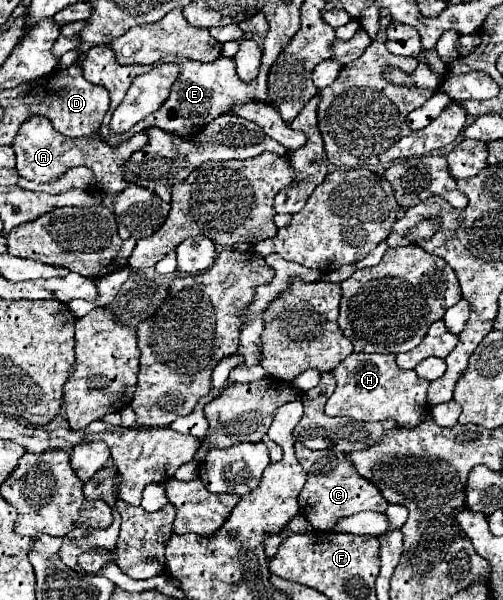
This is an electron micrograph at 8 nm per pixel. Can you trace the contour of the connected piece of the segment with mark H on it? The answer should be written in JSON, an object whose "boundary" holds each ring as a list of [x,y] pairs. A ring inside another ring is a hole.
{"boundary":[[[350,354],[332,372],[338,386],[326,402],[328,416],[348,416],[366,422],[394,418],[398,426],[408,428],[422,422],[422,412],[428,408],[426,390],[430,382],[418,378],[414,370],[398,368],[394,354]]]}

